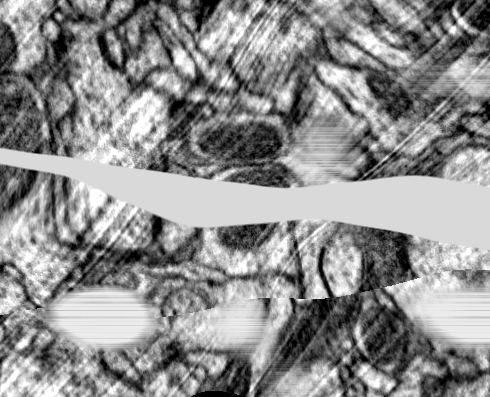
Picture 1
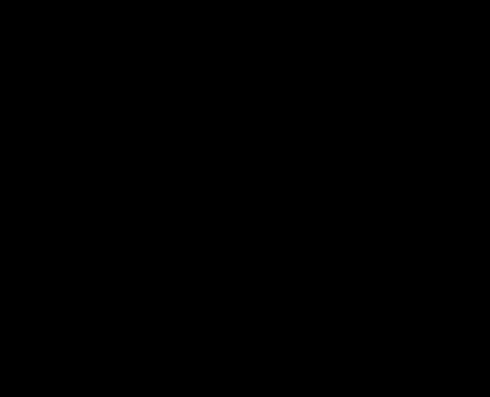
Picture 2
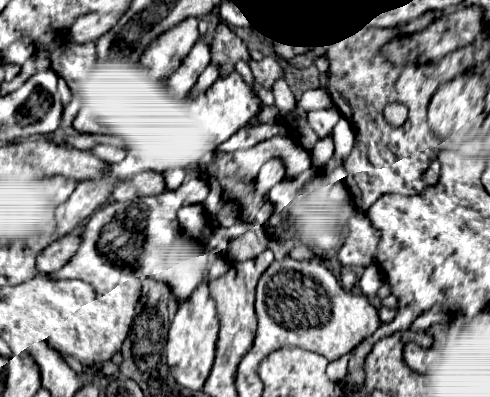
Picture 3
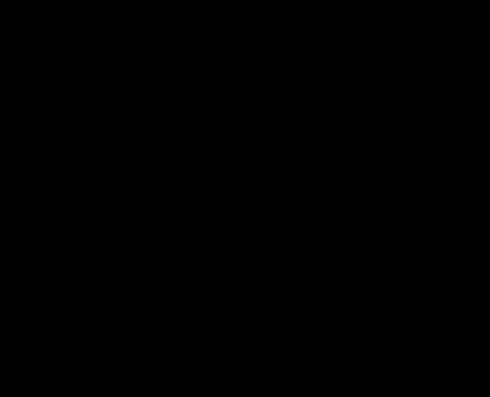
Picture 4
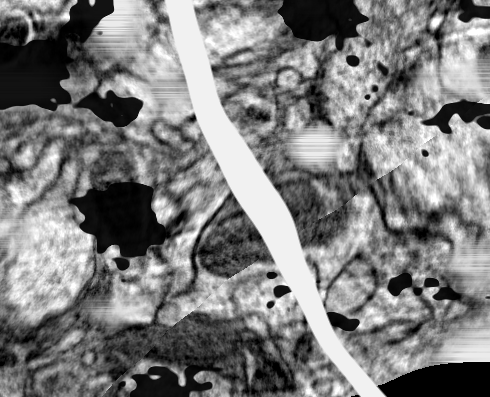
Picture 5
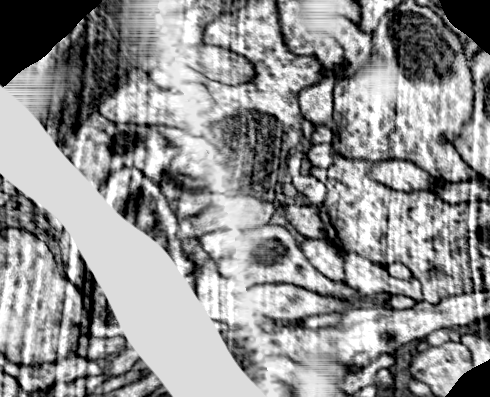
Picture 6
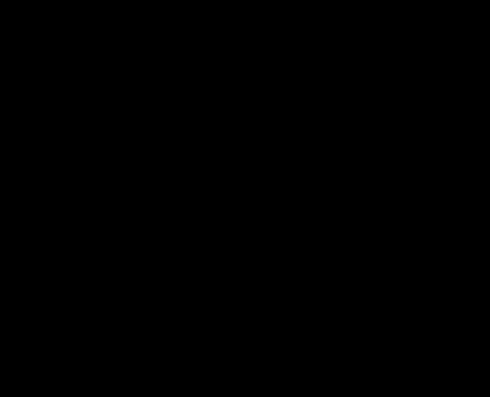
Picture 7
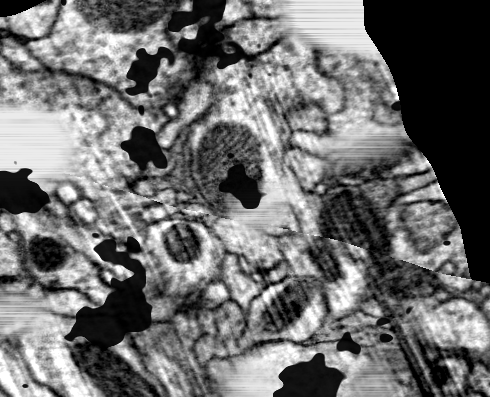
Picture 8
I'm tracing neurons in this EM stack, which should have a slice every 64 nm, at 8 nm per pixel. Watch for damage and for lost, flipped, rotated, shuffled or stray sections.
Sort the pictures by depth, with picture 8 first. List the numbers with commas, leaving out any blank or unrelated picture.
8, 6, 5, 3, 1

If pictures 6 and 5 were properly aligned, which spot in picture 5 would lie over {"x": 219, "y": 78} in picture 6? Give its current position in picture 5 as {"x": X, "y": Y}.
{"x": 334, "y": 286}

